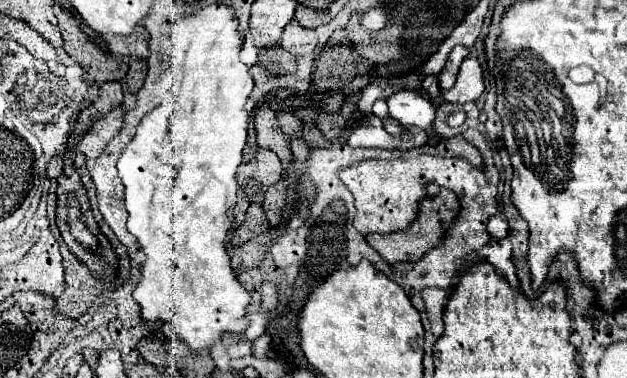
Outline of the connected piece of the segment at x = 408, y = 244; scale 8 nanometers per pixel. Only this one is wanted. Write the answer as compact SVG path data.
M440 189L438 195L432 197L424 197L420 201L420 209L418 209L418 217L410 223L408 229L404 231L394 231L394 233L368 233L366 241L370 247L374 247L382 259L386 259L388 263L398 263L398 261L418 261L426 251L430 251L432 247L436 247L444 233L448 231L450 223L454 221L454 217L458 215L458 197L454 191L450 189Z

